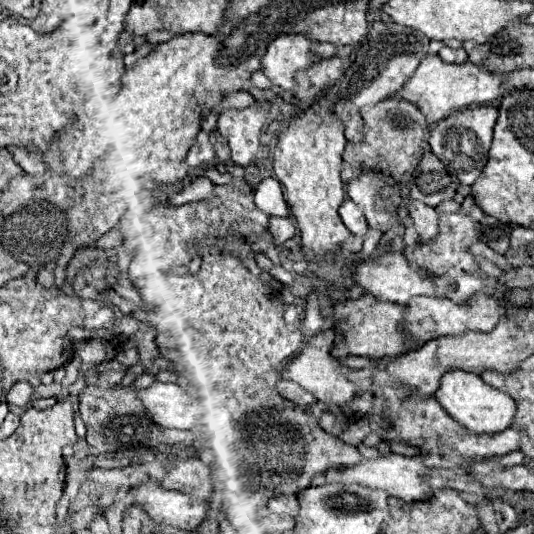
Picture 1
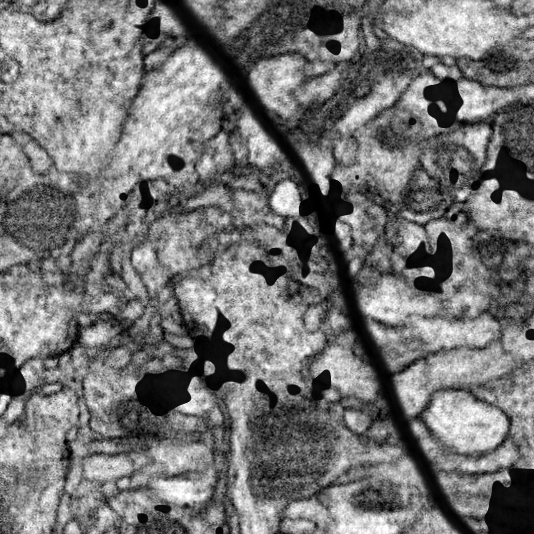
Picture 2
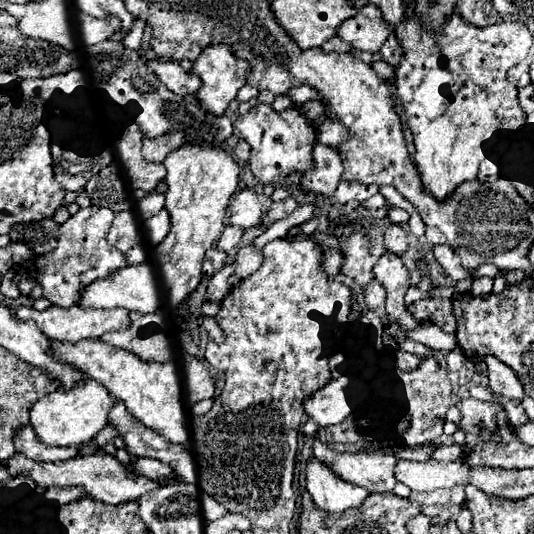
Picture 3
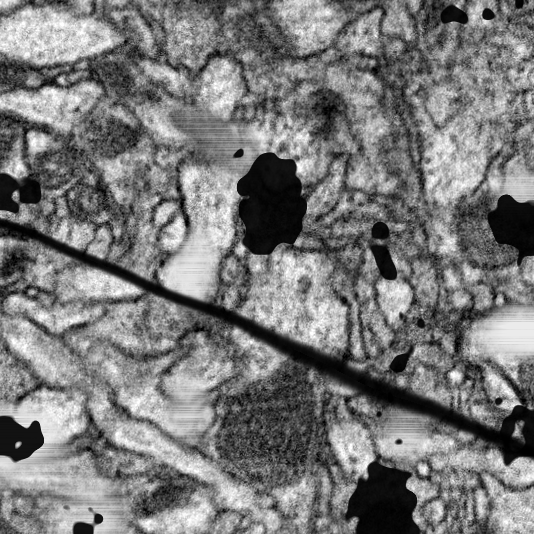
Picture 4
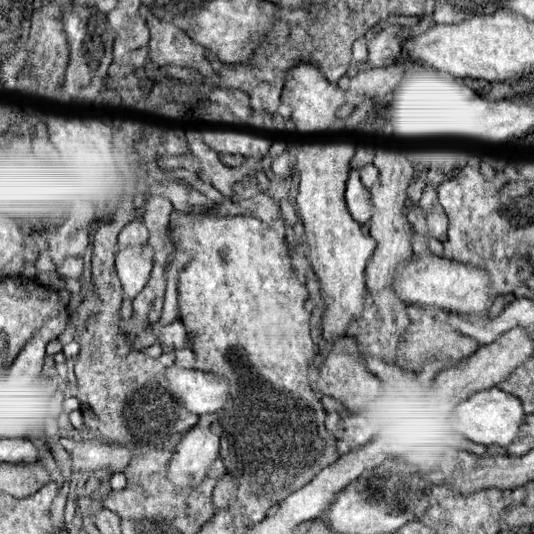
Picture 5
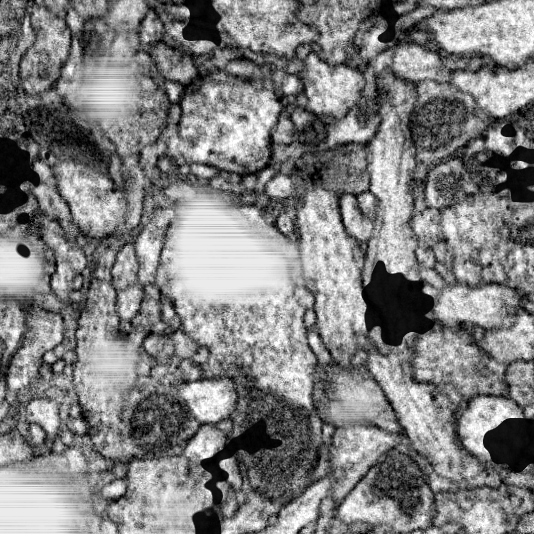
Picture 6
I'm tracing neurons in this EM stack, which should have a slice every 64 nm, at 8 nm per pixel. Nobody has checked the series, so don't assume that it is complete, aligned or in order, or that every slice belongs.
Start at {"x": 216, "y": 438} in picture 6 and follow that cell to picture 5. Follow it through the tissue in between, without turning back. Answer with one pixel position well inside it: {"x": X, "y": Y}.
{"x": 199, "y": 446}

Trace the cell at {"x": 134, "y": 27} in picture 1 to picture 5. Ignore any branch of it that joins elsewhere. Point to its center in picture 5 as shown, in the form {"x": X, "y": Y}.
{"x": 169, "y": 46}

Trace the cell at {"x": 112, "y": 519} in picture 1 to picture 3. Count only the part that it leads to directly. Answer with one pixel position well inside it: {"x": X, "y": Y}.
{"x": 374, "y": 471}

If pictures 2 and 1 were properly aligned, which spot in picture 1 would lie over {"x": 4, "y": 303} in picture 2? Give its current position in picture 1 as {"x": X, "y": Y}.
{"x": 0, "y": 317}

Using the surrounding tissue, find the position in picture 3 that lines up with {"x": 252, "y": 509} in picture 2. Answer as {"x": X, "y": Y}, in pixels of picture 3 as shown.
{"x": 277, "y": 519}

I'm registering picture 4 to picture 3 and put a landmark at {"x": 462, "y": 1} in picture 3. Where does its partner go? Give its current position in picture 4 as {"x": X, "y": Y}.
{"x": 468, "y": 3}

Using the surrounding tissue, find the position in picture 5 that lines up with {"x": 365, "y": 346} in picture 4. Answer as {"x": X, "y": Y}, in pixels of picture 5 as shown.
{"x": 161, "y": 312}

